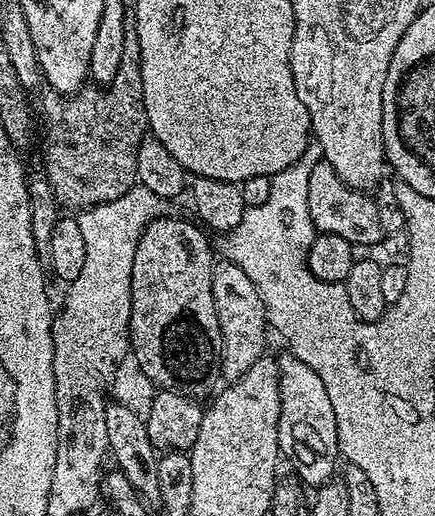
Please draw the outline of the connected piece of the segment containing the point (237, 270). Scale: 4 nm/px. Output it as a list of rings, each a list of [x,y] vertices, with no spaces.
[[[220,259],[213,264],[212,294],[214,295],[214,311],[218,315],[218,327],[222,331],[220,377],[225,382],[231,383],[242,375],[246,375],[246,371],[250,371],[250,367],[254,367],[254,363],[258,363],[258,359],[265,356],[264,344],[268,341],[268,333],[270,334],[268,316],[266,307],[262,303],[262,295],[258,295],[258,287],[254,287],[254,283],[250,283],[246,271],[242,271],[242,267],[238,267],[233,261]]]

